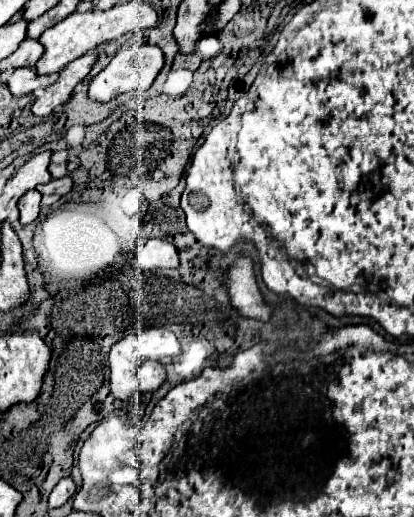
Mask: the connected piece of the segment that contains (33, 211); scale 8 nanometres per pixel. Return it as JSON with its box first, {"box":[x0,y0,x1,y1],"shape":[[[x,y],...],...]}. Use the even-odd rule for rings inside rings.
{"box":[20,190,42,226],"shape":[[[30,190],[28,194],[24,194],[24,198],[20,200],[20,224],[22,226],[26,226],[38,218],[40,200],[42,200],[42,194],[38,190]]]}

